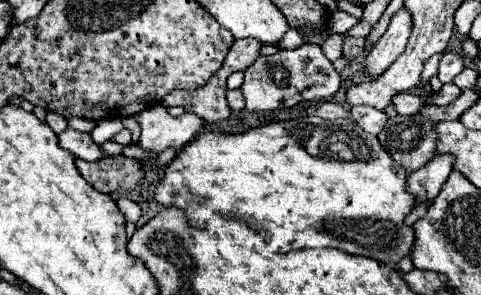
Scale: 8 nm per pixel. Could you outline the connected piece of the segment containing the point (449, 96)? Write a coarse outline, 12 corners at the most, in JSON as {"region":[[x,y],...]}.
{"region":[[448,83],[430,101],[450,105],[462,93],[454,83]]}

